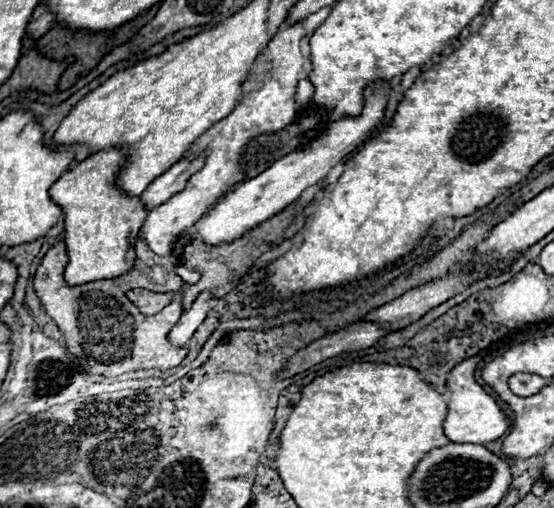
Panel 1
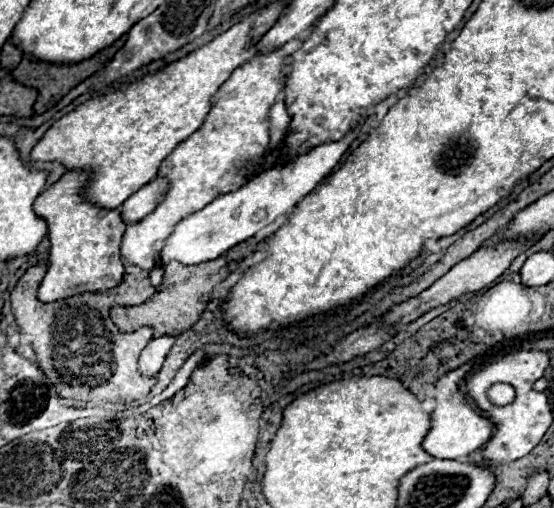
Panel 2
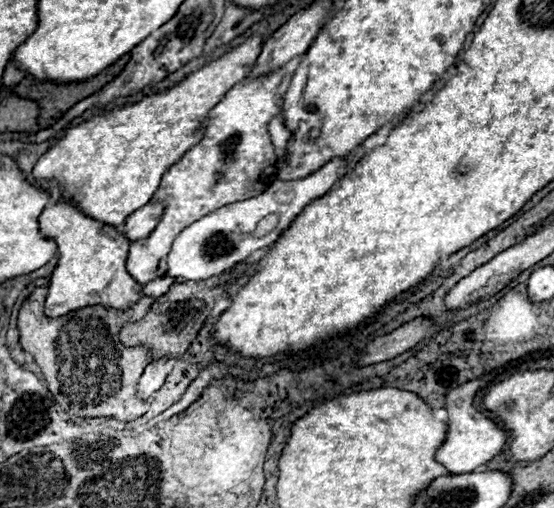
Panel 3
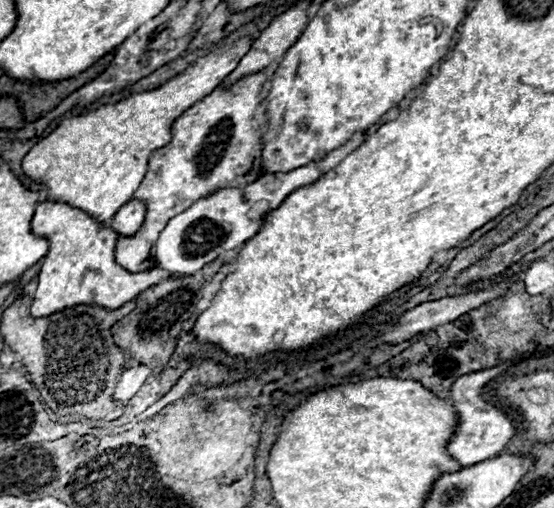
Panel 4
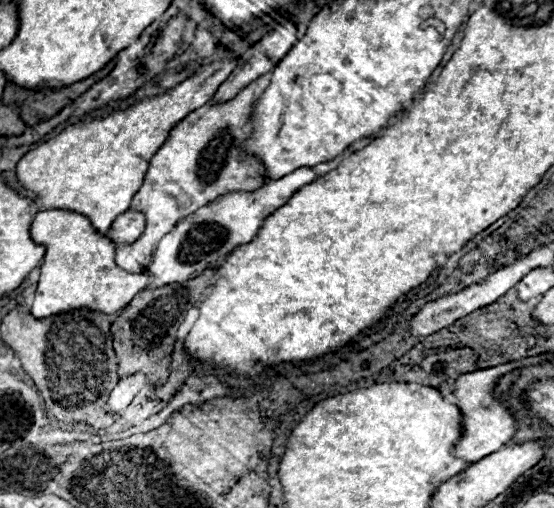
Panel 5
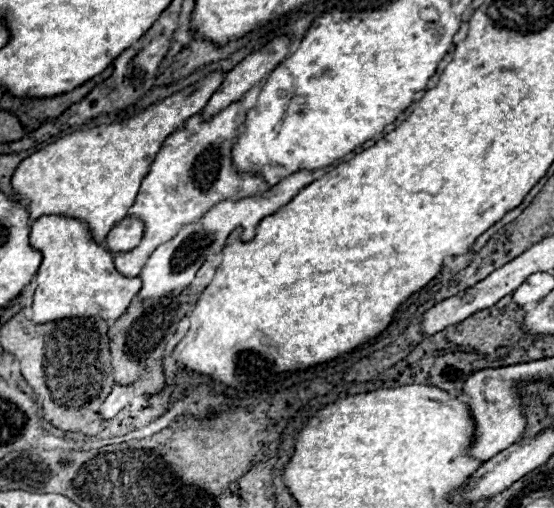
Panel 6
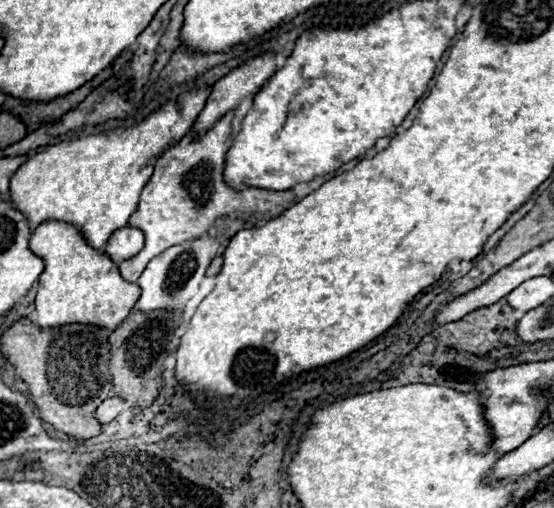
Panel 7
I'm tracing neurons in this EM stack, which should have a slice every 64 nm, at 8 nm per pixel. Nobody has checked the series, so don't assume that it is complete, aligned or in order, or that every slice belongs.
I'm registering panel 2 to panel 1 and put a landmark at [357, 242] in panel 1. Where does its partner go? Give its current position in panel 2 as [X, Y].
[334, 262]

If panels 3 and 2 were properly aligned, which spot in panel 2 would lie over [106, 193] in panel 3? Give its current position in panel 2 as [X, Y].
[99, 183]

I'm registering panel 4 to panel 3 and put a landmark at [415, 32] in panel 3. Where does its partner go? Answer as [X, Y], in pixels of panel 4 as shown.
[406, 19]

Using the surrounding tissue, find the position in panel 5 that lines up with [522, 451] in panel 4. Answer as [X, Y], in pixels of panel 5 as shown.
[515, 447]

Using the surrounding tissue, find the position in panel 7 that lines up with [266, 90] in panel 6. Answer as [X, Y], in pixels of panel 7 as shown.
[263, 91]

